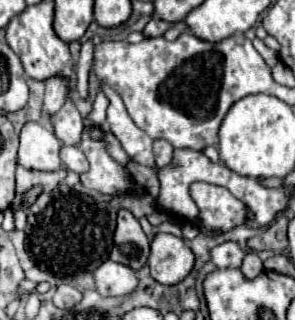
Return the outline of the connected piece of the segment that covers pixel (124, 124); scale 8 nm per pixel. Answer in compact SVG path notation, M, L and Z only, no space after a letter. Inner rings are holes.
M102 86L102 92L110 98L110 106L106 112L108 126L110 126L112 134L120 140L120 144L126 150L126 154L130 156L130 160L156 168L154 156L152 156L152 138L134 124L134 120L126 112L122 98L110 86Z

